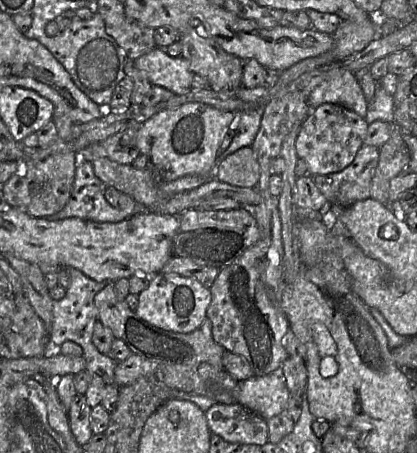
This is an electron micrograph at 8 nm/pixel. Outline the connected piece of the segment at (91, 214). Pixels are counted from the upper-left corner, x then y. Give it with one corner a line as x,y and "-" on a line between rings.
84,159
77,162
71,196
62,210
48,216
48,221
80,218
94,222
118,223
146,210
135,205
134,211
113,208
104,197
106,186
94,174
92,164

